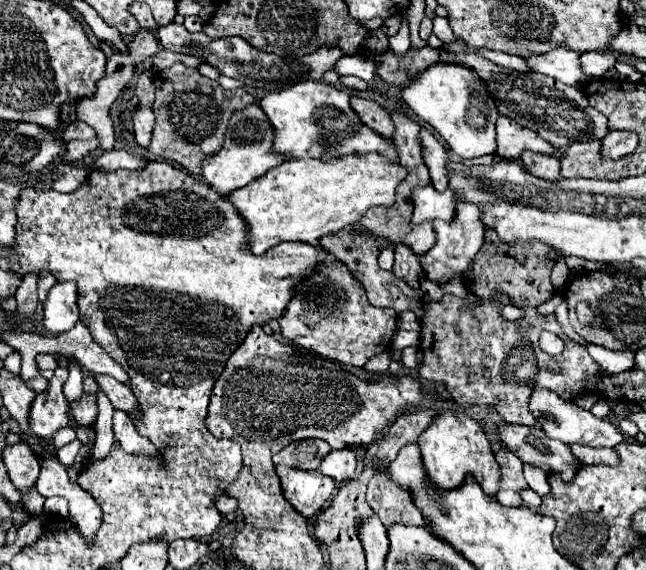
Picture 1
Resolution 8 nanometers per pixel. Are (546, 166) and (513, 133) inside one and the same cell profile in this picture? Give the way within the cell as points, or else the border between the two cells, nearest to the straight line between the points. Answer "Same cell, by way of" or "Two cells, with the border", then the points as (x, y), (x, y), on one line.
Two cells, with the border (521, 161), (521, 154), (524, 154), (525, 152), (541, 153), (561, 160)

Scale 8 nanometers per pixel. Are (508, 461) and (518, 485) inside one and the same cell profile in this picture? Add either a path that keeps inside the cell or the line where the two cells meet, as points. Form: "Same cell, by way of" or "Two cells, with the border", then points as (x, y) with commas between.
Same cell, by way of (515, 472)

